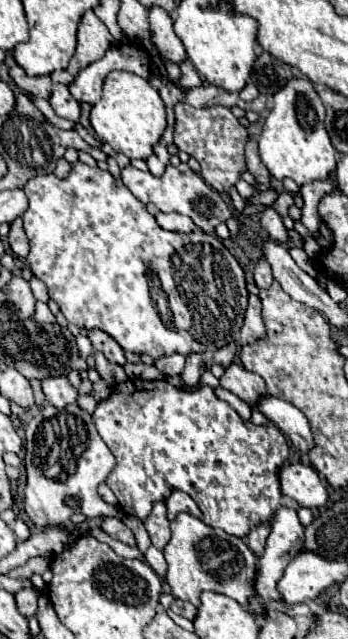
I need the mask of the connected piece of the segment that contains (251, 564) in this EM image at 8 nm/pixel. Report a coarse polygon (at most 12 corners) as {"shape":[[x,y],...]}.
{"shape":[[181,513],[167,583],[199,605],[213,591],[247,605],[255,553]]}

